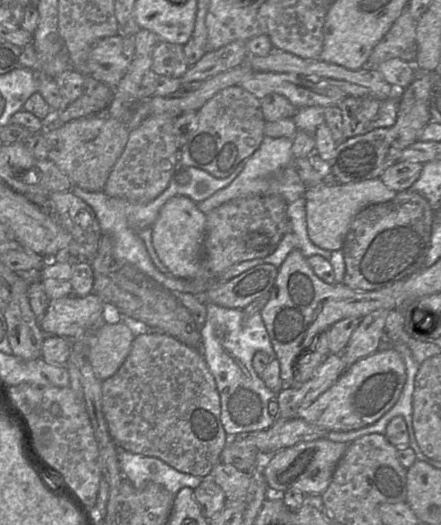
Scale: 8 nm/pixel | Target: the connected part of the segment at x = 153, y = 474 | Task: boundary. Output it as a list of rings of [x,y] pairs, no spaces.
[[[119,450],[119,465],[123,477],[136,489],[143,489],[149,482],[165,487],[176,495],[184,487],[196,489],[203,478],[179,472],[159,458]]]

